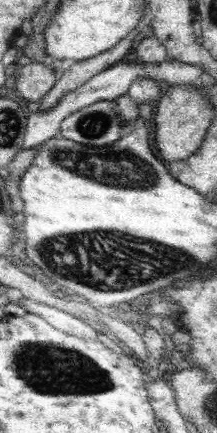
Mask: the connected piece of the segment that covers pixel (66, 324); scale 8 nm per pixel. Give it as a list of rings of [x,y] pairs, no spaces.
[[[24,296],[18,299],[16,303],[28,314],[39,316],[44,322],[66,334],[76,335],[85,339],[98,338],[94,329],[88,326],[82,319],[68,314],[59,308],[54,308],[41,302],[34,302],[34,300],[30,300],[30,298]]]

